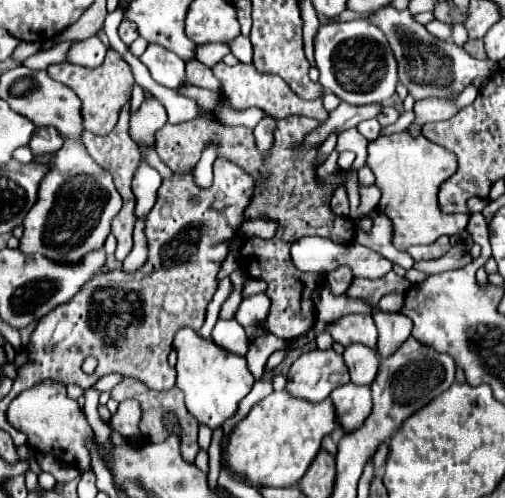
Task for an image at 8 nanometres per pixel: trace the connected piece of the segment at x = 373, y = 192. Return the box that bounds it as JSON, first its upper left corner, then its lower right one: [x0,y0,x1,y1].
[359,184,381,214]

